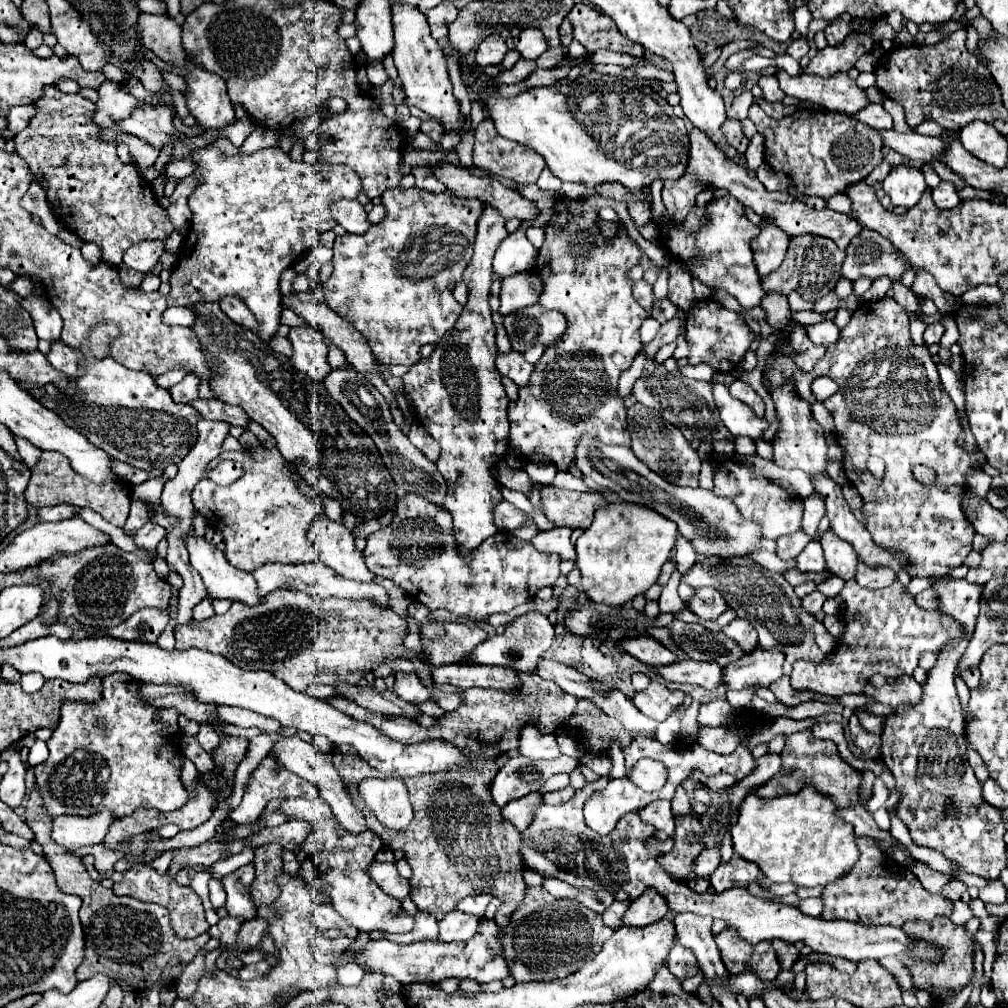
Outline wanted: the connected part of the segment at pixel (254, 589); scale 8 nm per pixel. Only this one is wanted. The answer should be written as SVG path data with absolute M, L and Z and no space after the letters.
M194 532L188 534L188 542L186 544L188 544L188 554L190 554L190 564L202 576L210 598L228 598L228 600L234 600L234 602L242 602L246 606L258 606L262 602L264 596L258 594L258 586L256 586L256 580L252 578L252 574L230 566L222 550L214 548L204 538L196 538Z

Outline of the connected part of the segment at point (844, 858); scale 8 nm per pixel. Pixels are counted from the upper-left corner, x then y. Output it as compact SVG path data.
M804 786L796 794L782 794L770 800L746 794L740 804L738 822L732 826L732 846L738 856L758 864L764 876L776 884L792 882L796 886L826 886L858 858L854 828L834 814L830 798Z

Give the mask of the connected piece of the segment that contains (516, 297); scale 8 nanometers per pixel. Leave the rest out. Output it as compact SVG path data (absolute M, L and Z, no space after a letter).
M534 272L504 278L500 292L500 302L502 302L500 314L512 314L520 308L536 304L540 290L542 290L540 278L536 278Z

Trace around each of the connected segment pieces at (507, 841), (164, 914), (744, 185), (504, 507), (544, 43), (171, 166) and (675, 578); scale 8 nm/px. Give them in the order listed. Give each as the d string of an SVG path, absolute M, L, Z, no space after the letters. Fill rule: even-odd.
M448 770L444 774L410 778L406 780L406 786L414 808L414 818L410 822L410 828L402 832L404 834L402 850L406 850L408 834L410 834L410 854L406 854L406 858L412 868L412 878L410 878L412 900L418 906L418 910L432 914L440 922L440 918L452 912L462 898L476 894L492 894L500 898L504 904L500 906L500 912L502 912L502 924L506 924L526 892L526 884L522 878L524 868L518 854L520 832L512 824L502 820L500 808L496 808L496 804L488 798L488 790L464 790L464 770Z
M34 788L26 804L26 824L34 830L34 842L38 842L44 848L44 856L48 858L56 874L58 888L66 894L76 894L82 898L80 920L86 936L86 952L82 964L76 970L78 980L90 978L96 972L102 972L110 978L114 974L120 974L124 976L132 990L146 990L152 984L160 982L160 974L168 970L172 964L178 962L188 964L194 958L194 954L210 940L208 934L200 934L192 940L180 938L172 930L170 914L164 906L146 904L130 896L116 896L110 888L104 888L100 882L92 880L80 858L72 856L68 850L52 842L50 838L52 816L44 812L38 788Z
M692 128L690 132L690 156L688 156L688 166L684 170L684 174L678 180L666 180L664 182L664 206L668 216L674 222L682 222L686 218L686 214L690 212L690 208L696 204L696 196L708 188L724 188L728 190L736 200L740 200L744 206L750 206L758 216L766 216L770 218L774 224L778 224L788 236L796 236L796 234L816 234L816 236L826 236L830 240L836 242L836 246L840 250L846 250L850 240L862 232L862 226L840 212L834 212L830 208L824 210L816 210L806 206L804 202L792 198L790 194L782 194L782 192L768 192L756 178L750 178L748 172L740 166L732 166L732 162L728 162L720 150L716 150L716 146L712 146L710 138L700 132L698 128Z
M500 502L500 506L496 506L496 524L502 530L512 530L512 528L520 528L526 522L530 522L532 516L514 508L510 502Z
M522 28L514 38L514 46L524 58L536 60L542 52L548 50L548 40L540 28Z
M171 159L166 165L166 174L175 180L180 180L193 174L195 163L192 160L174 160Z
M675 570L668 584L664 586L664 590L662 590L662 596L660 596L660 600L658 600L658 604L660 604L660 612L674 612L674 610L680 610L680 608L684 608L684 602L680 600L680 596L676 594L676 590L678 590L678 584L681 582L681 574L678 570Z

